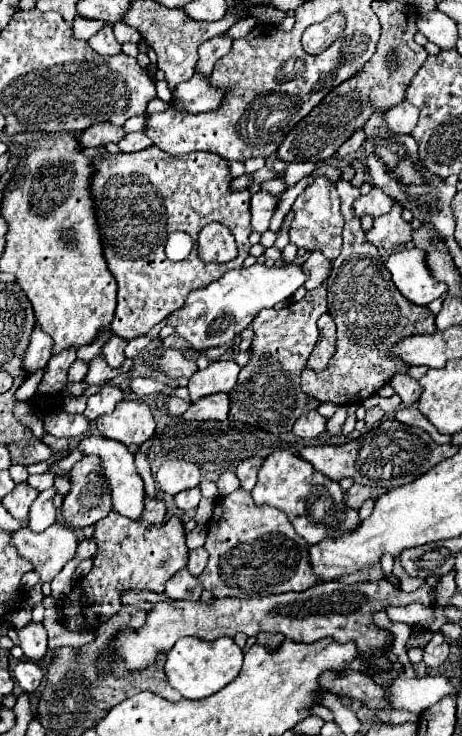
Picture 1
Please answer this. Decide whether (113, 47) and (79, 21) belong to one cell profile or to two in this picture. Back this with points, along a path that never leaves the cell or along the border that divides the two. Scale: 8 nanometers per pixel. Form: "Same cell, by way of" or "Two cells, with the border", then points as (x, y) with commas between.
Two cells, with the border (88, 41), (92, 36), (97, 35), (97, 33), (101, 31), (103, 27), (105, 27), (105, 23)

